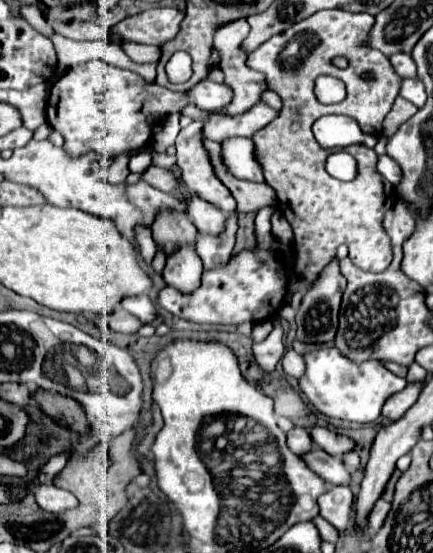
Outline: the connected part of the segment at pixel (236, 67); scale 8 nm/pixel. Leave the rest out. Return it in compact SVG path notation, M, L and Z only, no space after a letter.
M236 20L236 22L230 22L222 28L216 30L216 36L214 36L214 48L220 56L218 60L218 68L226 74L226 84L234 90L234 98L230 100L230 106L224 106L224 108L218 108L214 112L220 112L220 114L226 114L226 116L238 116L238 114L244 114L246 110L250 110L252 106L256 106L262 98L262 94L268 90L266 86L266 78L262 72L256 72L252 70L250 66L246 66L246 58L248 54L242 50L242 42L244 38L248 36L250 32L250 26L246 20Z

